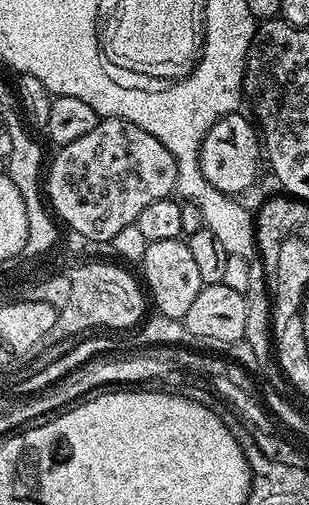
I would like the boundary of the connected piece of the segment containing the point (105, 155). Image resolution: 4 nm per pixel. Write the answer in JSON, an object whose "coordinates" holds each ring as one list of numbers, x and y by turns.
{"coordinates":[[105,116,97,120,94,131,74,139,74,143,66,143,55,150,56,158,46,169,46,201,51,212,61,222,69,225,71,232,84,236,88,243,97,241,112,242,114,235,126,227,136,224,138,215,142,215,142,207,151,201,163,197,172,197,176,187,178,167,174,155,150,135,150,131,142,131,134,123,126,119]]}

